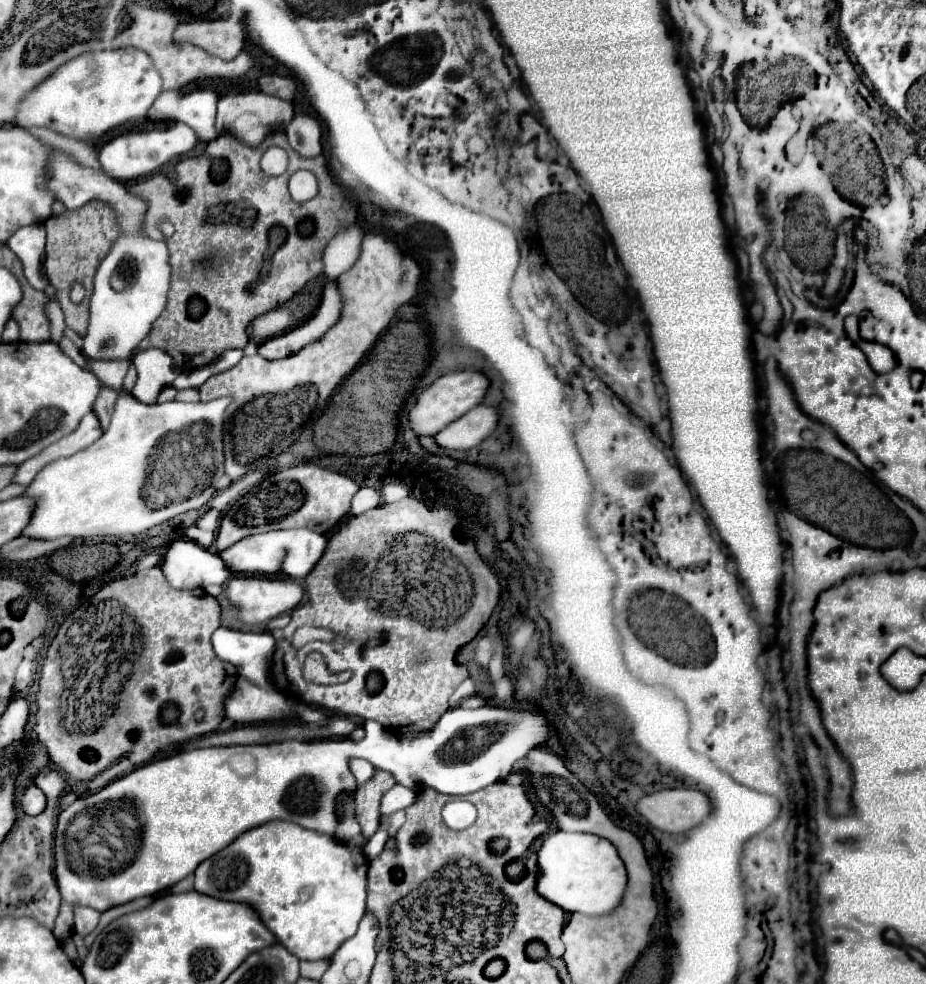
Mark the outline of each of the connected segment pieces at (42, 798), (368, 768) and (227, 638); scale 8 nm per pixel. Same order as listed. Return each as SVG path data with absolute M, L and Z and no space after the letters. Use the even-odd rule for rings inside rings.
M32 783L22 795L22 807L26 815L40 815L46 809L46 795Z
M354 759L354 761L350 763L350 769L352 769L358 785L364 785L364 783L370 781L370 779L374 777L374 773L376 773L376 767L374 767L372 763L364 761L364 759Z
M218 627L212 645L222 661L238 667L238 671L254 685L268 687L274 661L274 637L270 633L242 633Z

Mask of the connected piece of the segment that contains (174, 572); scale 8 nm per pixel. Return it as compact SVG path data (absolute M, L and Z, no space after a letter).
M180 539L170 545L162 571L168 583L176 589L224 585L230 577L228 567L224 567L224 561L220 561L216 553L190 539Z

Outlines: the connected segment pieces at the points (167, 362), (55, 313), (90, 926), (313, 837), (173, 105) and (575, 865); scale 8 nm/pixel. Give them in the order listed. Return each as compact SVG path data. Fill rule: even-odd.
M144 349L132 359L132 363L138 371L132 395L142 403L156 403L156 395L176 379L174 359L162 349Z
M56 301L48 303L48 319L50 319L50 329L52 329L52 341L58 341L60 335L64 333L66 325L64 325L64 317L62 317L62 309Z
M78 907L76 909L76 917L74 917L74 933L82 935L82 937L90 935L96 929L98 919L100 919L100 913L96 909Z
M276 821L246 831L228 847L200 863L194 889L226 901L244 901L252 905L260 913L264 925L288 951L292 951L292 955L302 961L320 961L330 959L346 939L356 935L358 923L366 911L366 873L368 861L362 855L352 855L338 839L304 831L304 827L296 827L296 823Z
M198 89L192 93L164 91L148 111L152 121L180 121L190 125L200 141L212 141L216 131L216 101L218 95L212 89Z
M566 831L550 833L538 851L538 867L540 867L540 879L536 885L538 893L568 913L582 913L588 917L610 915L622 903L628 883L626 867L616 847L608 839L590 833L566 833Z

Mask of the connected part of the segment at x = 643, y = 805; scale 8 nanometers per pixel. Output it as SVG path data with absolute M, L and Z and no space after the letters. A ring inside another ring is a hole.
M664 789L642 797L636 809L652 827L680 835L708 819L712 803L696 789Z

